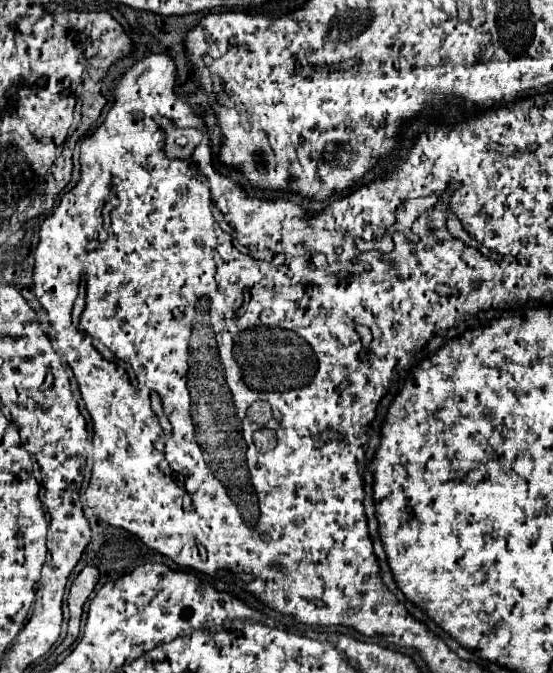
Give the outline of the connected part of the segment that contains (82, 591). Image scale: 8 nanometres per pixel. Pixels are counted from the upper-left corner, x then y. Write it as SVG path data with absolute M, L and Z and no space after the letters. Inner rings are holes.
M85 566L77 578L71 584L69 590L69 610L71 610L71 618L69 618L69 634L77 636L79 634L79 622L81 622L81 612L83 612L83 604L85 600L91 596L95 584L99 580L99 570L97 566Z

